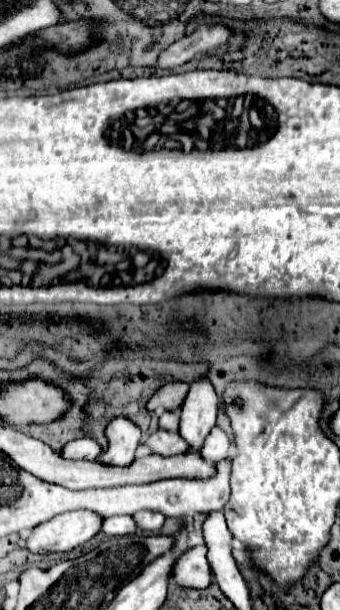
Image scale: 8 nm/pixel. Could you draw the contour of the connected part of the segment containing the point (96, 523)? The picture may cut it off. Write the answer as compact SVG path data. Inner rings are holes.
M75 510L33 528L25 546L35 554L67 552L91 540L103 526L103 516L91 510Z

